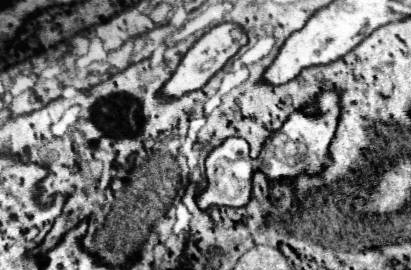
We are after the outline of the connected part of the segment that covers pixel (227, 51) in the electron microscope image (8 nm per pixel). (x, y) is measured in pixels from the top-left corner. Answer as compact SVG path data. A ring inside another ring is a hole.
M224 22L214 26L210 32L206 32L190 50L188 54L182 58L180 66L176 68L176 72L172 74L172 78L166 82L166 86L162 88L162 96L164 98L178 98L182 94L188 94L192 90L202 88L216 72L220 72L224 68L224 64L236 56L236 52L248 44L248 36L244 32L244 28L240 28L234 22Z

